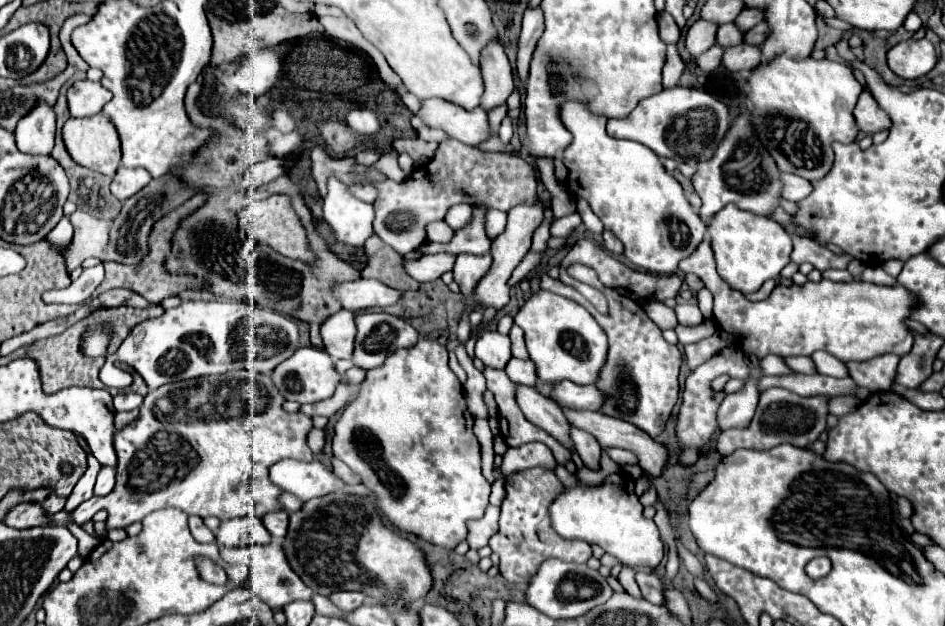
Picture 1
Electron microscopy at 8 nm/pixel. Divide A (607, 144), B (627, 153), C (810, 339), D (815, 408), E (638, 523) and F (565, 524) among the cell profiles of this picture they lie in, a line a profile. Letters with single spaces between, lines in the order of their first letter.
A B
C
D
E F

